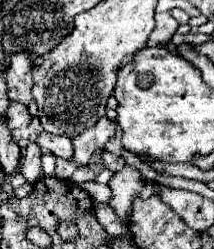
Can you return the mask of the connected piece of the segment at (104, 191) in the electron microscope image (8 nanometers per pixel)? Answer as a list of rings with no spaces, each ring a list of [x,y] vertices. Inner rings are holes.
[[[91,181],[91,183],[81,183],[81,187],[83,187],[97,203],[109,203],[109,199],[111,199],[111,191],[109,191],[107,185],[99,185],[99,183]]]

